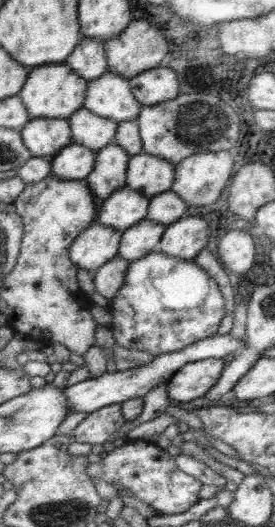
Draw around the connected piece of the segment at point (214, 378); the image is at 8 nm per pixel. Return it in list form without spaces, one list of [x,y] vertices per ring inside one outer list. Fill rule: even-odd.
[[[206,358],[185,364],[166,384],[169,399],[173,403],[192,403],[205,396],[219,380],[224,366],[222,358]]]

